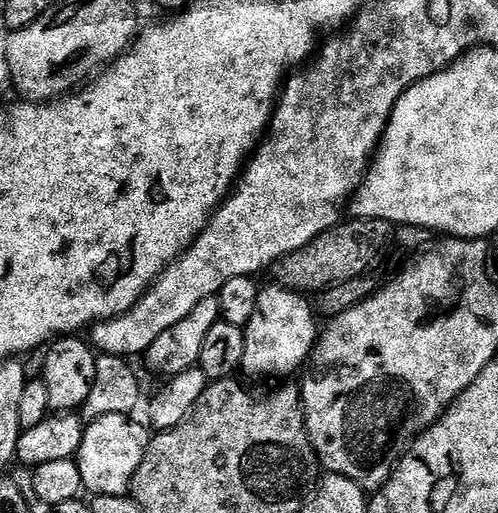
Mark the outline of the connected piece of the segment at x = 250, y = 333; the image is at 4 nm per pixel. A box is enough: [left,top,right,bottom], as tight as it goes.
[239,286,318,376]

